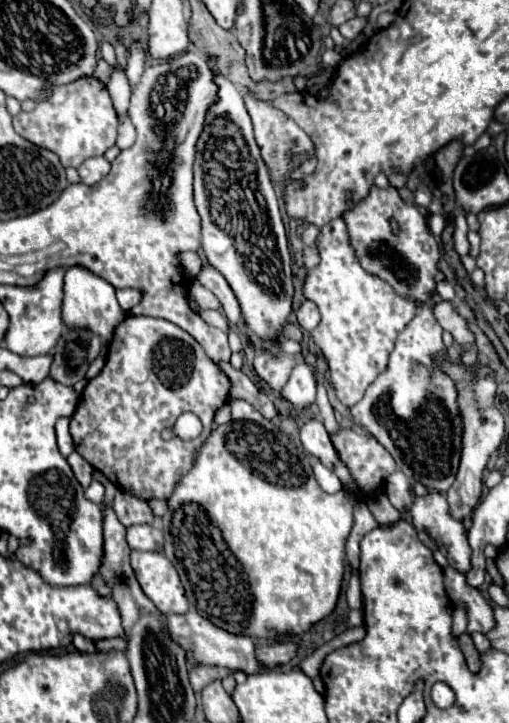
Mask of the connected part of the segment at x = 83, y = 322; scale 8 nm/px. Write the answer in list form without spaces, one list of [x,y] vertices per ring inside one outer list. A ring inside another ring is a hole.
[[[70,267],[64,275],[64,301],[62,301],[62,319],[68,329],[88,329],[98,335],[102,343],[112,341],[116,325],[126,317],[126,311],[118,305],[116,289],[102,277],[86,271],[84,267]]]

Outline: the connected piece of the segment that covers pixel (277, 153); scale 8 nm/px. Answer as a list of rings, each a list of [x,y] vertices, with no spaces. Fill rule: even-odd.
[[[244,89],[244,101],[246,101],[246,109],[248,109],[250,117],[252,117],[256,143],[258,143],[262,159],[264,159],[264,163],[268,167],[270,179],[280,189],[284,189],[288,183],[300,183],[302,177],[312,175],[314,167],[316,167],[316,151],[314,151],[312,139],[284,111],[276,109],[272,105],[272,101],[264,101],[264,99],[256,97],[254,91],[250,91],[250,89]],[[294,157],[300,157],[300,161],[298,161],[298,165],[290,167]]]

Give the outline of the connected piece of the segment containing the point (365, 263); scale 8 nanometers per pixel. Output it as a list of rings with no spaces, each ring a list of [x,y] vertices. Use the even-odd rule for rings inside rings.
[[[372,185],[362,201],[342,213],[342,221],[346,223],[350,245],[364,271],[390,283],[394,293],[404,299],[414,299],[418,305],[430,303],[440,247],[428,229],[426,215],[416,205],[404,203],[394,187],[380,189]],[[392,221],[398,223],[398,233],[392,231]]]

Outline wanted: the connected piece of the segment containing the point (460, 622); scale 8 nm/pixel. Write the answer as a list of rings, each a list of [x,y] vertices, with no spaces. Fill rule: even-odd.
[[[456,607],[456,609],[454,609],[452,635],[454,635],[454,637],[460,637],[460,635],[466,631],[466,623],[468,623],[468,619],[466,619],[466,611],[464,611],[464,609],[460,609],[460,607]]]

